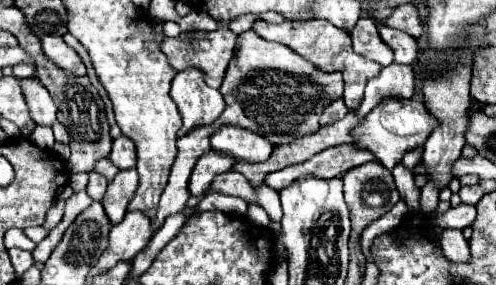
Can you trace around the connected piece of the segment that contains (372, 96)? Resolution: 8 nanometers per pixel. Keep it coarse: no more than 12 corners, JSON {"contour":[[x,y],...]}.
{"contour":[[392,63],[366,83],[354,111],[364,119],[388,97],[414,95],[412,67]]}

